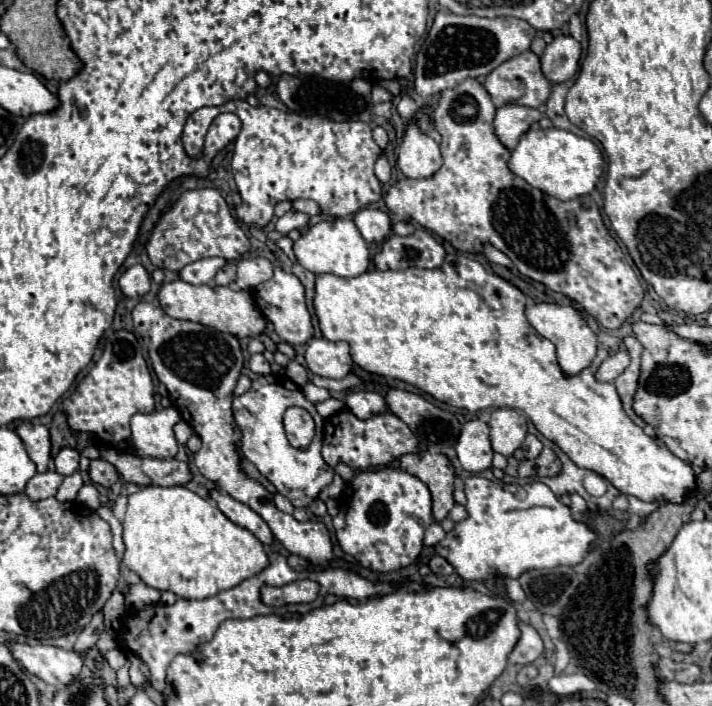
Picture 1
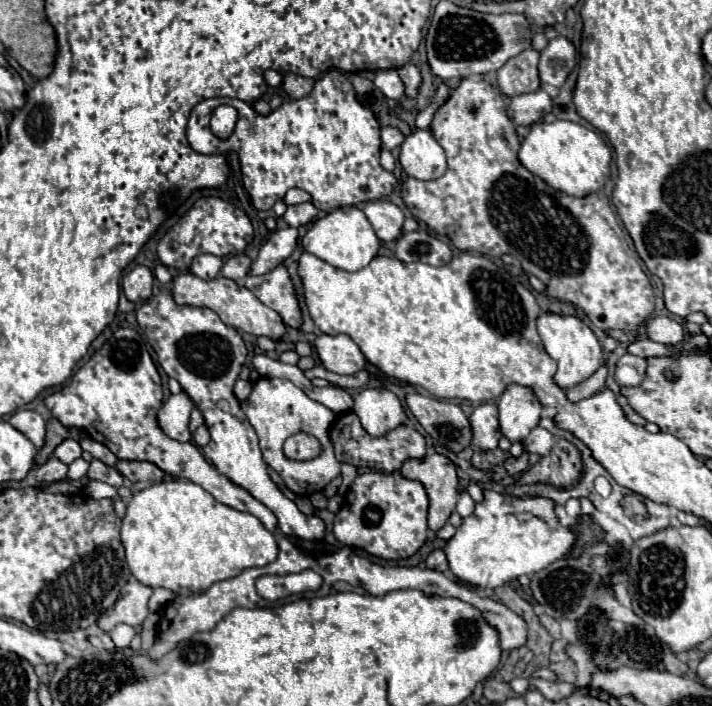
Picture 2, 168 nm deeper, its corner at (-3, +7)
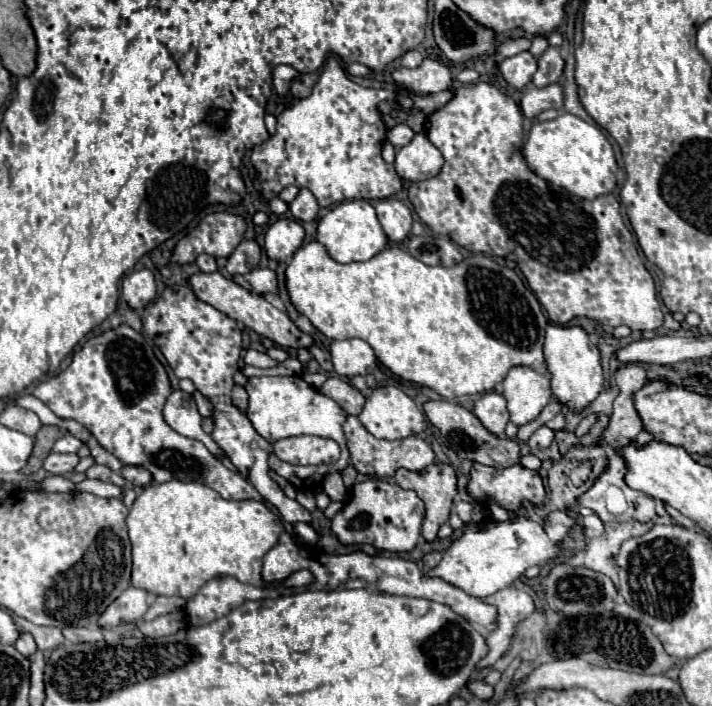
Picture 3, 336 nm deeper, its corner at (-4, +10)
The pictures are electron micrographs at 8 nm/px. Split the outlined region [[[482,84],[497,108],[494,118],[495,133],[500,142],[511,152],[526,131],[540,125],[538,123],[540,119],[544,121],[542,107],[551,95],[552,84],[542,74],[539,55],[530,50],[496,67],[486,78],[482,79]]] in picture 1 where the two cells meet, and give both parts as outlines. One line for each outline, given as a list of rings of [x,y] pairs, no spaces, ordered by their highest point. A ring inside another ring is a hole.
[[[530,50],[514,56],[514,58],[508,59],[502,65],[496,67],[486,78],[482,79],[482,84],[488,91],[496,108],[517,104],[533,107],[533,109],[542,109],[552,90],[552,84],[542,74],[539,55]]]
[[[517,104],[505,105],[497,108],[494,130],[500,142],[511,152],[526,131],[540,125],[540,119],[545,119],[542,109]]]

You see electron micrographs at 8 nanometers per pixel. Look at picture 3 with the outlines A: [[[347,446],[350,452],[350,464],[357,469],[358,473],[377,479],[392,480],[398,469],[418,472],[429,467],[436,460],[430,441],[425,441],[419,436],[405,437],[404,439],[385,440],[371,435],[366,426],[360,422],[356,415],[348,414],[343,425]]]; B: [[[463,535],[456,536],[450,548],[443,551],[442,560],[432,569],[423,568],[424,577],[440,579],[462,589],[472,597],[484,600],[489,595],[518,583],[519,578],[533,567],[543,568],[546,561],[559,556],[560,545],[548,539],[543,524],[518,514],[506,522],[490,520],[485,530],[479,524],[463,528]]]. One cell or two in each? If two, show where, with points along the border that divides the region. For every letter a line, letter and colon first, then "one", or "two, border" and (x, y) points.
A: one
B: one

